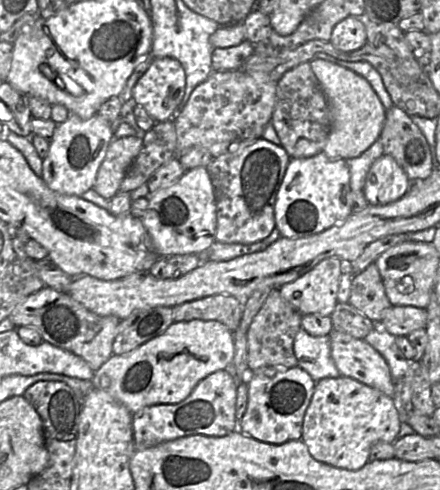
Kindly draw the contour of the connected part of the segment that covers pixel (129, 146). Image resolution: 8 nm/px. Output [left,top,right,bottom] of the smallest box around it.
[93,136,143,200]

